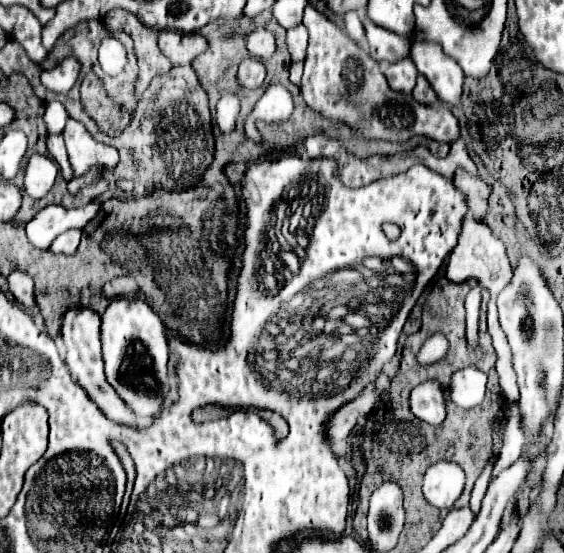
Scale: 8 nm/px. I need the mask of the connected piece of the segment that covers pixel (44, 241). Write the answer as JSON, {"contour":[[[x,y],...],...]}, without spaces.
{"contour":[[[90,202],[84,208],[64,208],[64,206],[46,206],[40,210],[28,224],[26,236],[32,246],[40,250],[48,250],[54,238],[70,228],[84,228],[98,212],[98,206]]]}

